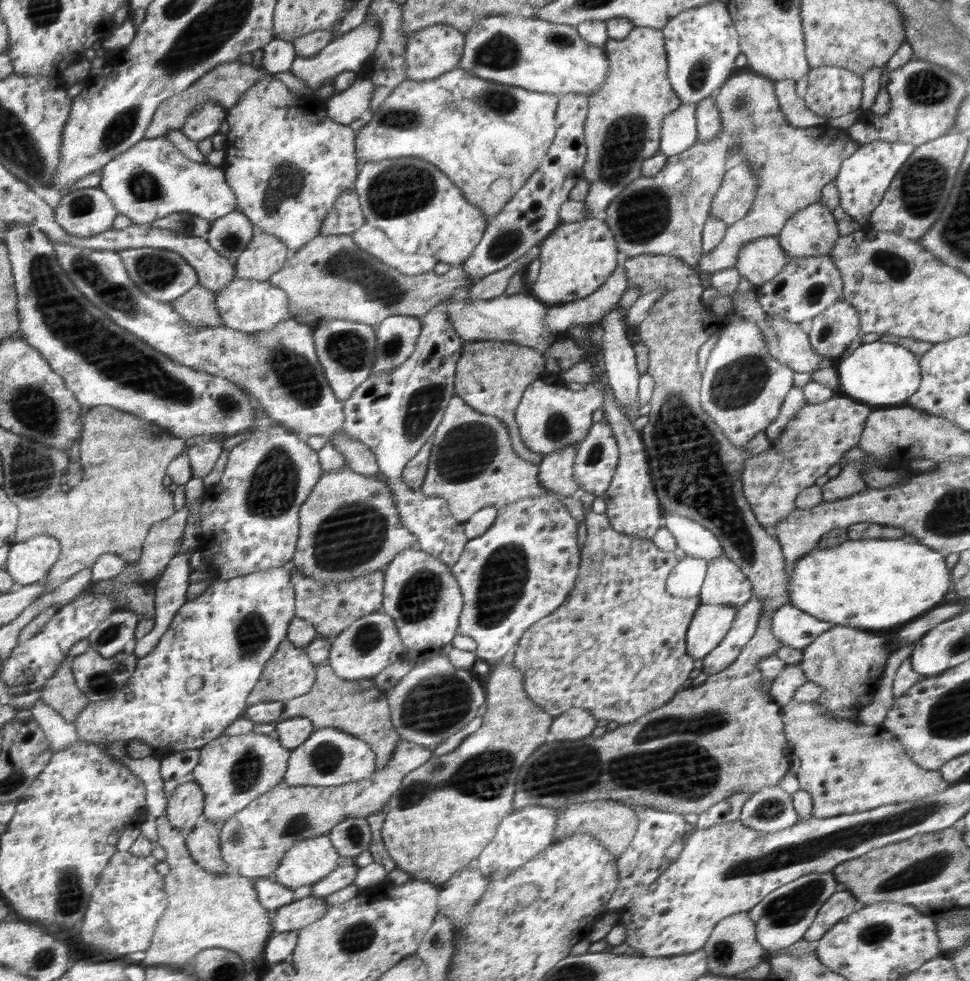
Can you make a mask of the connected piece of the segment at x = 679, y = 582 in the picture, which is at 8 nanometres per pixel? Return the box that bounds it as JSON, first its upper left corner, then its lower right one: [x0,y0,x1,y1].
[666,556,706,597]

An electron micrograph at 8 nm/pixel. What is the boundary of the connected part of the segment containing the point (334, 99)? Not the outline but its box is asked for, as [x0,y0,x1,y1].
[326,73,375,125]

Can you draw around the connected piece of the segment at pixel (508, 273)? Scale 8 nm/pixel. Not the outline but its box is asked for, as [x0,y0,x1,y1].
[464,246,541,302]

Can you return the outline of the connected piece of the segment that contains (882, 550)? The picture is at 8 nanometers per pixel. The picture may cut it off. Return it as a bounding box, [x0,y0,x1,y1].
[785,535,951,632]

